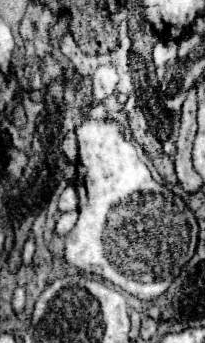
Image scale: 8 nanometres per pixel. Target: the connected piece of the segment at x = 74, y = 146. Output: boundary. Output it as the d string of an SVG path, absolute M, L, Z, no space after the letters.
M66 135L62 141L60 141L60 147L64 151L64 155L68 157L68 161L76 161L76 155L78 155L78 143L76 143L76 137L74 135Z

